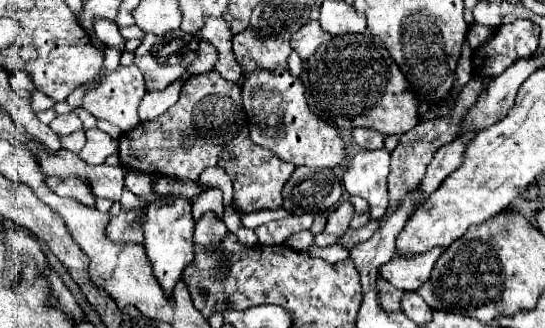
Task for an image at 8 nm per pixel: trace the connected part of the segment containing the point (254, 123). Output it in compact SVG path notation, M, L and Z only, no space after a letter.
M242 57L240 63L242 69L246 69L242 79L242 103L248 115L250 137L258 145L278 153L278 157L294 163L296 167L306 165L322 169L322 167L344 165L346 153L340 129L322 121L308 109L304 97L304 85L298 77L292 77L284 67L262 69L250 57Z

